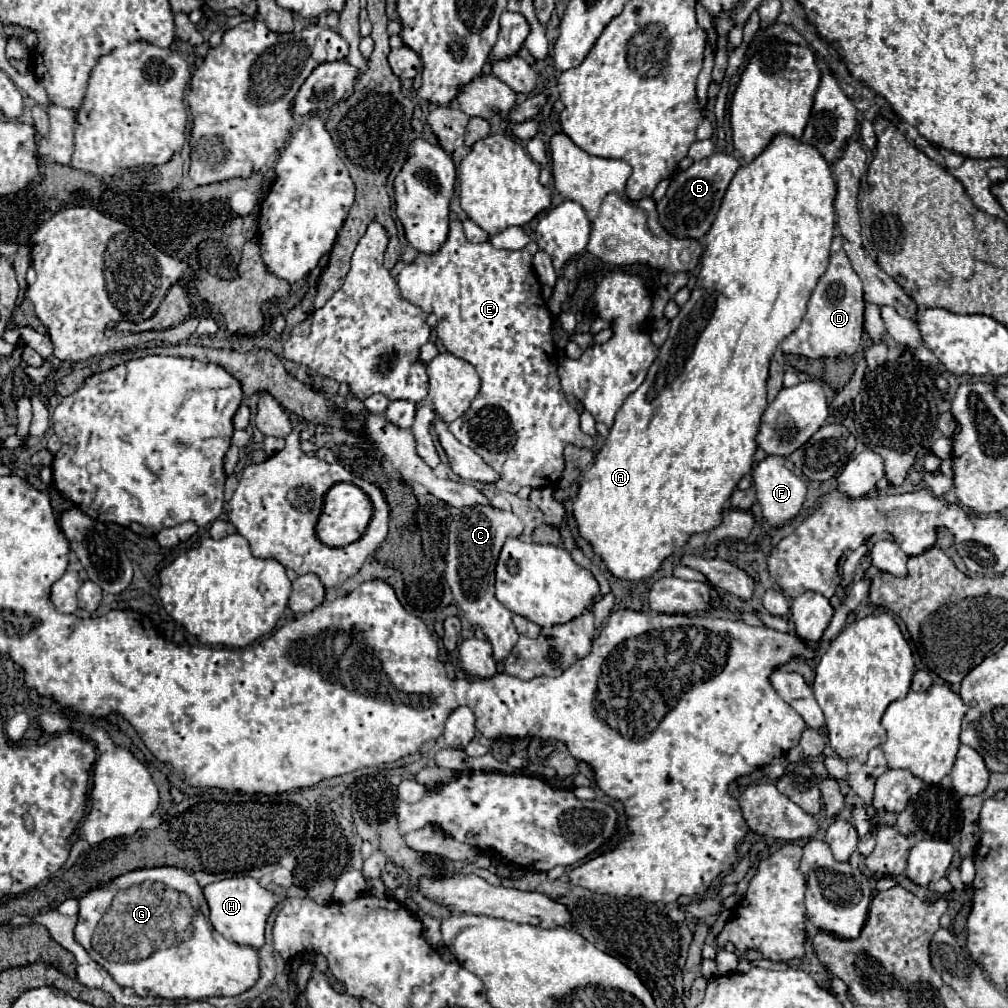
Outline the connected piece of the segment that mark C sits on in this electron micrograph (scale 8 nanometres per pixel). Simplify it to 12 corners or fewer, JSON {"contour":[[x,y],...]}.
{"contour":[[489,505],[449,525],[445,579],[503,663],[519,633],[495,597],[495,563],[523,521]]}

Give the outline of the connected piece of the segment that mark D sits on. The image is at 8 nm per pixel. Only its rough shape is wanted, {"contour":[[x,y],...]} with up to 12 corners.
{"contour":[[835,235],[803,323],[779,347],[853,355],[863,285]]}

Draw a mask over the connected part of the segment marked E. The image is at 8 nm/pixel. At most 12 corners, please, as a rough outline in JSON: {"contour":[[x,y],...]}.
{"contour":[[445,245],[397,275],[481,391],[449,425],[499,473],[555,485],[591,449],[557,375],[531,257]]}

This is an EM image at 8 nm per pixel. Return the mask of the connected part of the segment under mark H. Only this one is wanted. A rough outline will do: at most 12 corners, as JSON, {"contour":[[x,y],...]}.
{"contour":[[237,875],[203,889],[213,927],[259,949],[273,895]]}

